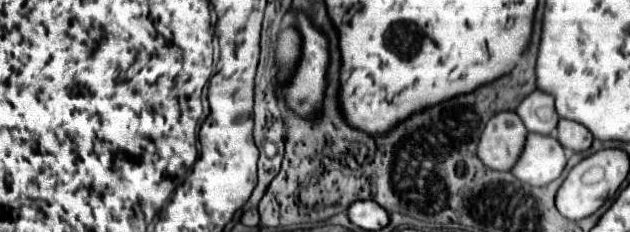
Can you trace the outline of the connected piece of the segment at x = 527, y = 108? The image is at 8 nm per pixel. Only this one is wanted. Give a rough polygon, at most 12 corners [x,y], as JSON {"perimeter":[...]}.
{"perimeter":[[539,88],[515,110],[529,132],[553,134],[555,100]]}

